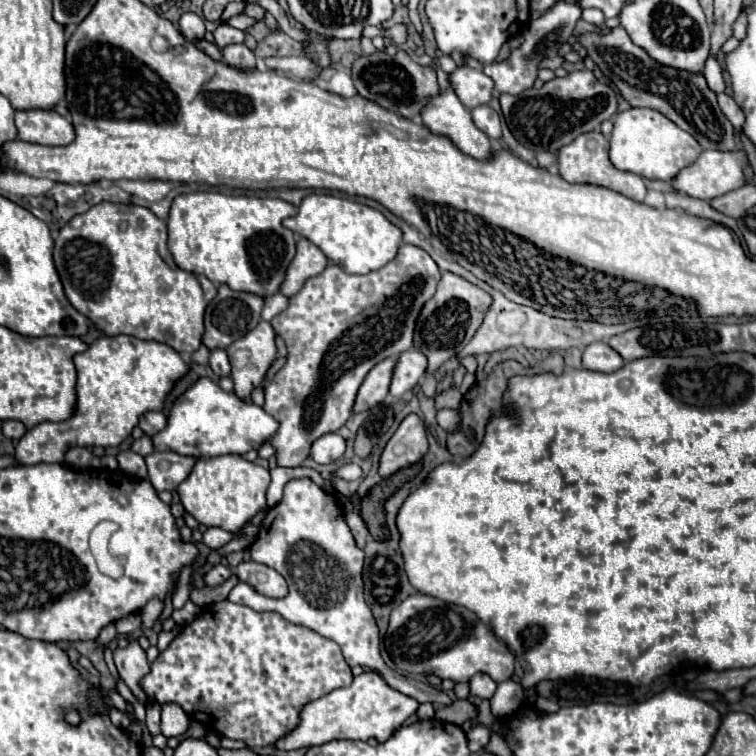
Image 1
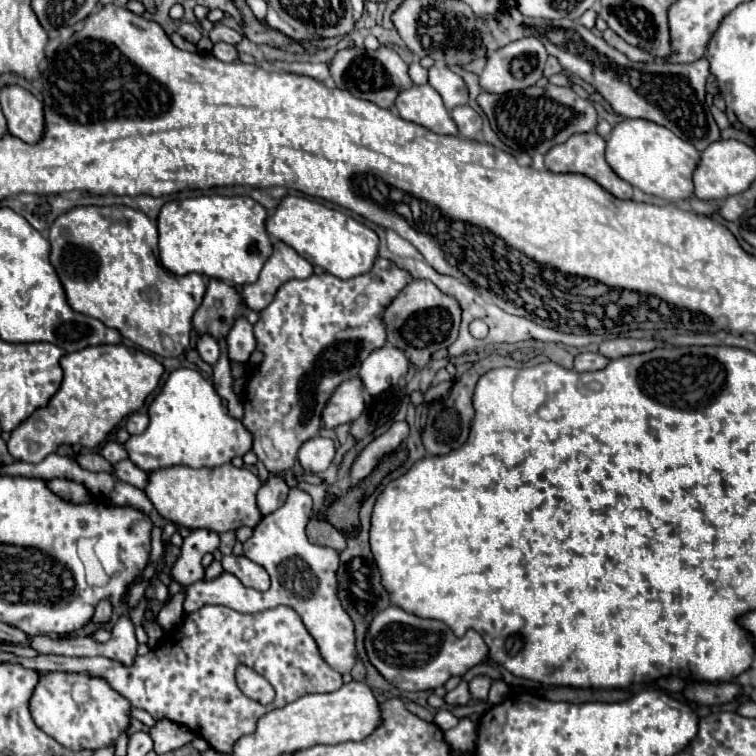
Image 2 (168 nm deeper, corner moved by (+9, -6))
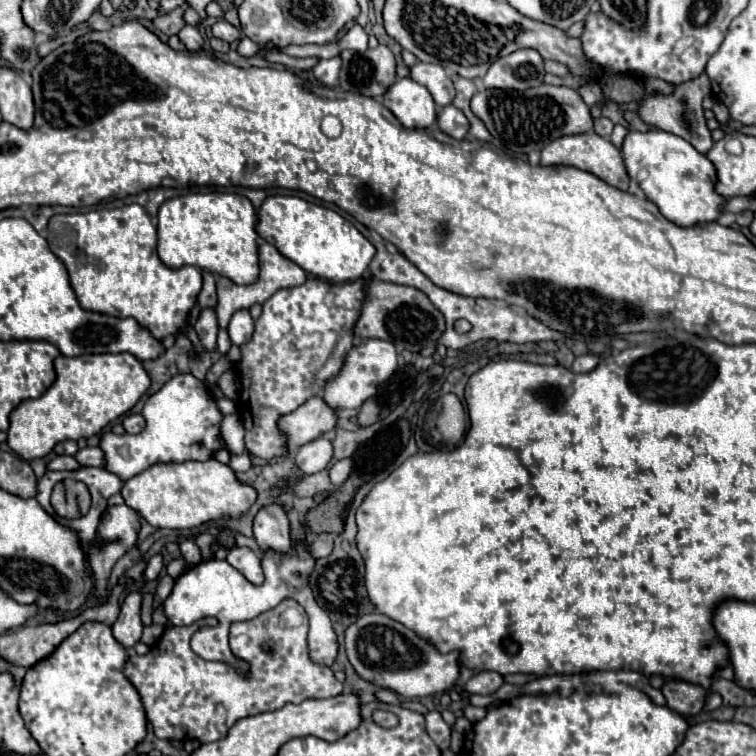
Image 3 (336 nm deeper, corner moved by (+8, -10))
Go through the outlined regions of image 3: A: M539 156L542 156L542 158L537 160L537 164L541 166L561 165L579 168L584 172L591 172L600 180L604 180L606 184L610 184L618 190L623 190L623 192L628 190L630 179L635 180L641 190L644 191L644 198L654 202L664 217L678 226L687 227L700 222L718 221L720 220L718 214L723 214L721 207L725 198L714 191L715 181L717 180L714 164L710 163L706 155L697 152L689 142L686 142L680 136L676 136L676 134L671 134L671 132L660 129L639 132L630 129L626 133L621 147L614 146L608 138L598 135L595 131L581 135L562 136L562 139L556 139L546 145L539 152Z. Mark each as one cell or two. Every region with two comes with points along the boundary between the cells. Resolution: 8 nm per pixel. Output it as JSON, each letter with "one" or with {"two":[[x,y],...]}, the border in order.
{"A":{"two":[[619,147],[625,172],[631,178]]}}

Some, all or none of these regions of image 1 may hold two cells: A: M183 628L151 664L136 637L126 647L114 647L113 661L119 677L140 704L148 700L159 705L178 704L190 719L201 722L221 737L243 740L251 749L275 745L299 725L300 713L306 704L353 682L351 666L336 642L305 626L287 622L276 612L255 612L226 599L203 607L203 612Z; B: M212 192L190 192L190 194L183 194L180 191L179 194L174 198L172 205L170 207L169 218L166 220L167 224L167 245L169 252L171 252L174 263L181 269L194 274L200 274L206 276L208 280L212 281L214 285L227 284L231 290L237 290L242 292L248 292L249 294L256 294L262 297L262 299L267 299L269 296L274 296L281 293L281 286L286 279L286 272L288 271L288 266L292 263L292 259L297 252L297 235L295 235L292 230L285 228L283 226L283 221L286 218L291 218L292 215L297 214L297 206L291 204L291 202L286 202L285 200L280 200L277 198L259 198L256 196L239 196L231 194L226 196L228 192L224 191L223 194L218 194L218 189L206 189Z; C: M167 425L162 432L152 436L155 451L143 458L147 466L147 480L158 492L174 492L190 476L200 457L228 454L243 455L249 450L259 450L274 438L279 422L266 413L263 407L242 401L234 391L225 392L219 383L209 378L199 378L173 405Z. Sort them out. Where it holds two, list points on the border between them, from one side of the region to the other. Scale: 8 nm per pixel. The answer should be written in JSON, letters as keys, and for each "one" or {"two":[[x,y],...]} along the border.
{"A":{"two":[[151,664],[149,671],[141,680],[141,687],[149,699]]},"B":"one","C":{"two":[[155,451],[171,450],[186,455],[194,455],[198,458]]}}

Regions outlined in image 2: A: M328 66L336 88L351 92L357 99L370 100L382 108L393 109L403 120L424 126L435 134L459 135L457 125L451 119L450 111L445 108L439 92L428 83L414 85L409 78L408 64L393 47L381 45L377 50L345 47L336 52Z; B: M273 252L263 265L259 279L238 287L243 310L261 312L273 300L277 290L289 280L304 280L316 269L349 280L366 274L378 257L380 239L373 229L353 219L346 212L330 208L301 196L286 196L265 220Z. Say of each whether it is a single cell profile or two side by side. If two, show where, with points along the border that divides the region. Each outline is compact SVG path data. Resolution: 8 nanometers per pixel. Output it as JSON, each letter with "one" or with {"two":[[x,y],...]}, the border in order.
{"A":{"two":[[413,86],[402,90],[396,96],[393,108]]},"B":{"two":[[271,238],[284,241],[316,268]]}}

